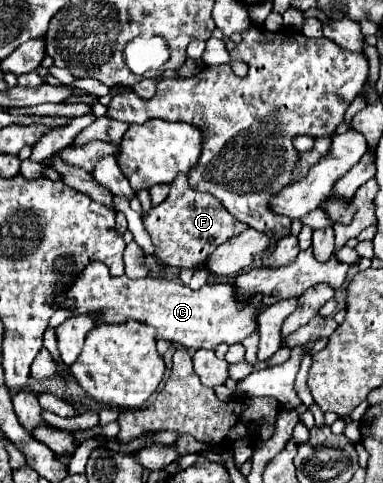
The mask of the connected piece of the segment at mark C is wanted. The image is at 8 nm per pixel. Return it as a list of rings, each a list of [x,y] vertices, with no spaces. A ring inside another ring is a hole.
[[[93,261],[89,263],[77,277],[75,283],[71,283],[69,291],[65,291],[63,301],[71,299],[73,305],[69,307],[73,313],[77,315],[85,315],[85,313],[95,313],[97,315],[97,323],[121,323],[127,319],[135,319],[141,323],[147,323],[151,327],[155,327],[157,331],[157,339],[165,339],[171,343],[179,343],[187,349],[215,349],[219,343],[241,343],[247,335],[251,335],[257,329],[257,317],[261,313],[261,297],[253,297],[243,309],[237,309],[237,297],[235,297],[235,287],[233,283],[221,283],[221,285],[205,285],[199,291],[189,289],[183,283],[175,283],[175,281],[167,281],[167,279],[129,279],[125,275],[121,277],[111,277],[109,269],[99,263]]]

